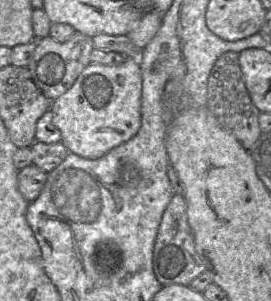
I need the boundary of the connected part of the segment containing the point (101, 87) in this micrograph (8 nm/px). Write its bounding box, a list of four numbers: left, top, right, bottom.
[51,57,142,159]

